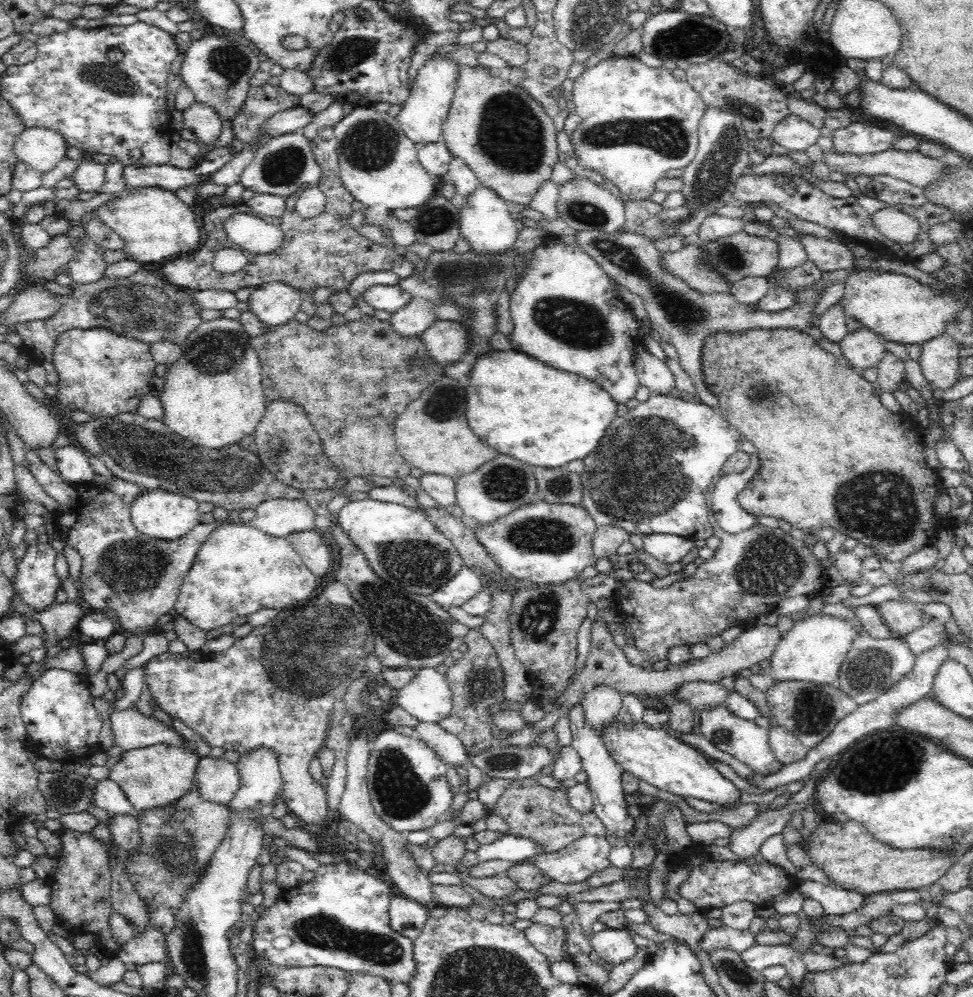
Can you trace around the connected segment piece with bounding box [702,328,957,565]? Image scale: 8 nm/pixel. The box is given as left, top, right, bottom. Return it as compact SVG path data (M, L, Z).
M752 328L746 332L742 330L740 334L733 332L710 334L704 340L702 367L702 379L708 390L718 397L720 414L758 449L760 470L737 498L740 506L749 513L754 516L772 516L808 534L816 535L816 532L824 532L824 528L832 528L835 535L855 538L859 541L858 544L864 544L864 548L868 548L868 552L873 552L879 561L887 560L896 562L898 565L904 558L918 552L920 546L930 545L932 538L938 538L938 532L946 528L953 528L954 531L957 523L953 522L950 516L939 517L934 511L936 497L943 491L944 486L939 477L939 471L933 470L926 463L920 429L913 417L903 412L888 411L880 401L880 389L876 383L866 381L860 373L850 367L840 366L836 356L822 349L808 333L792 328L764 328L764 330Z

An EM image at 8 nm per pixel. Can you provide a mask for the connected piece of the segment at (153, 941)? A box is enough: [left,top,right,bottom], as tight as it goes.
[117,925,171,975]

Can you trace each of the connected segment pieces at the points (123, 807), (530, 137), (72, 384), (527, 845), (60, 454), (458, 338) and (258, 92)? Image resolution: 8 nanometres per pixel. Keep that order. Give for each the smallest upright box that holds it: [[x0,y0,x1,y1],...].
[[93,778,133,816],[442,66,562,204],[53,329,156,418],[477,834,545,863],[56,443,95,484],[419,320,469,369],[232,83,300,146]]

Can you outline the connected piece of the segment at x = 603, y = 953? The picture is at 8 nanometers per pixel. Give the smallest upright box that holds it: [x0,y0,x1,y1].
[589,928,639,966]

